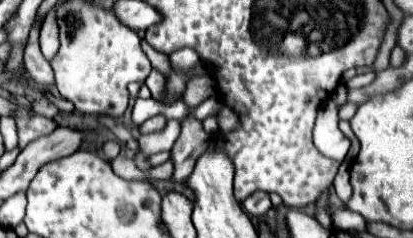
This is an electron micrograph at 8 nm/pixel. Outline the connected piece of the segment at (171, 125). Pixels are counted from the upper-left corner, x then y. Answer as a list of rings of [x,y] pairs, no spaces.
[[[169,119],[163,131],[151,133],[151,135],[145,135],[145,137],[138,139],[140,151],[142,149],[143,154],[146,156],[169,151],[173,147],[175,139],[179,137],[179,129],[181,129],[181,123],[177,119]]]

